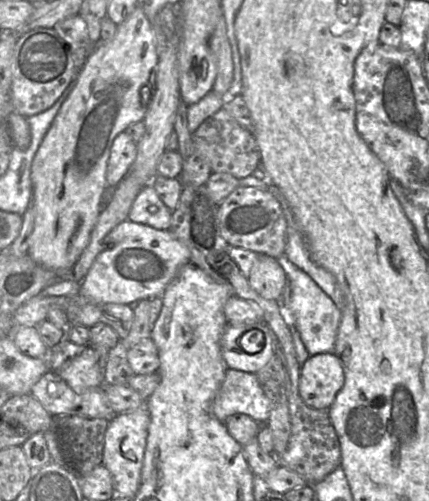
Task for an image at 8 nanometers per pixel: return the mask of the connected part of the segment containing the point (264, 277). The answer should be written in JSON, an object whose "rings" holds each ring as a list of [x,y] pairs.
{"rings":[[[259,254],[248,281],[263,298],[278,301],[286,285],[287,275],[276,258]]]}

